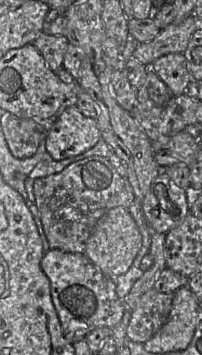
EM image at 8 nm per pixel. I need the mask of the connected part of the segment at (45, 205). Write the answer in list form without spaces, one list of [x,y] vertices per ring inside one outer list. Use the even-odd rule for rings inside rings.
[[[98,155],[75,161],[62,171],[37,178],[34,182],[35,204],[39,210],[44,235],[50,249],[83,253],[98,220],[111,208],[129,206],[134,191],[109,159]]]

